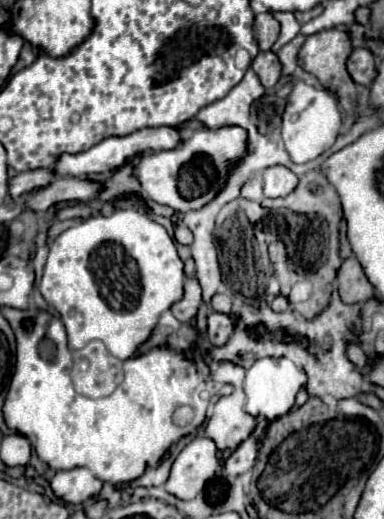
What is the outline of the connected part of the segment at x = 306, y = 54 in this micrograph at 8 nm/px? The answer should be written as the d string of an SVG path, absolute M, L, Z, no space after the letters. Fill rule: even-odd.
M323 29L319 33L309 35L305 45L301 47L301 53L299 53L301 67L305 71L313 73L323 87L327 87L329 91L335 91L335 95L339 97L339 103L341 103L341 107L345 109L347 115L353 113L355 107L357 107L357 85L349 77L347 67L345 67L351 51L353 51L353 45L351 45L349 31L345 31L345 29Z

